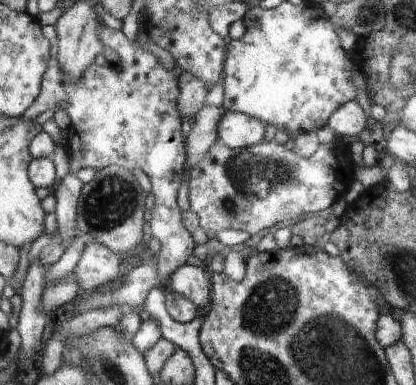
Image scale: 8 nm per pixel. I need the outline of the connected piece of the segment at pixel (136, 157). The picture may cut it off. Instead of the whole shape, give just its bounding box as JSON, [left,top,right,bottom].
[21,25,196,289]

